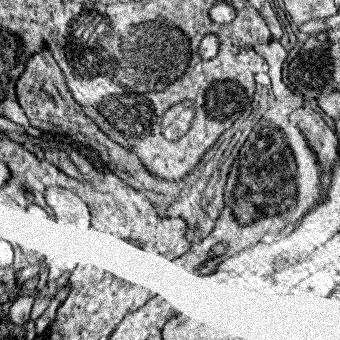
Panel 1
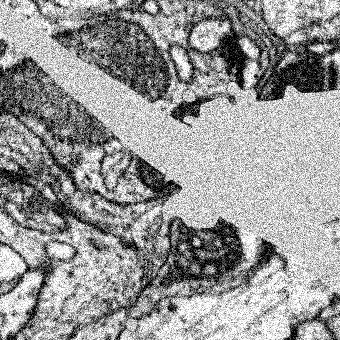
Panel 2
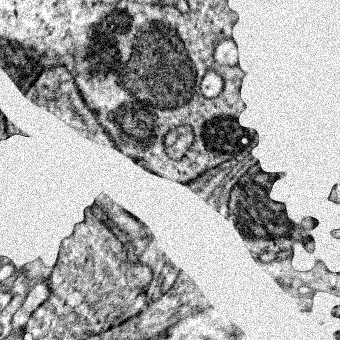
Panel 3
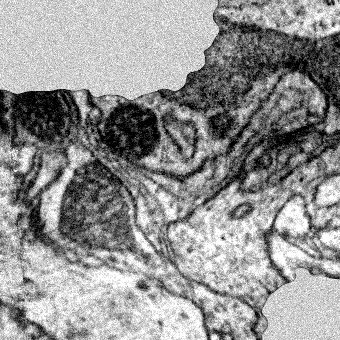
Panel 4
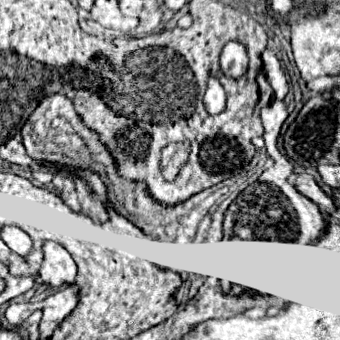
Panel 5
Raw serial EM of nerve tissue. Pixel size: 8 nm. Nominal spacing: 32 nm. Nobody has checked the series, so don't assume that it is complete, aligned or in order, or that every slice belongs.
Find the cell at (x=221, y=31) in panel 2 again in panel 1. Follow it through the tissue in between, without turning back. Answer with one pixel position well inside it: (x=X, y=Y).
(x=222, y=13)

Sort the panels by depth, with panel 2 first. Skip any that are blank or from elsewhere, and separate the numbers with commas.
2, 4, 5, 3, 1

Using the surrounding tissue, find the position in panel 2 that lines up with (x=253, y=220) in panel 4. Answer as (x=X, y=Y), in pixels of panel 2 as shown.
(x=50, y=261)

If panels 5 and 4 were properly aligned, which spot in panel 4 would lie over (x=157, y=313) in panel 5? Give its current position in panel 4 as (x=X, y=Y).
(x=193, y=268)

